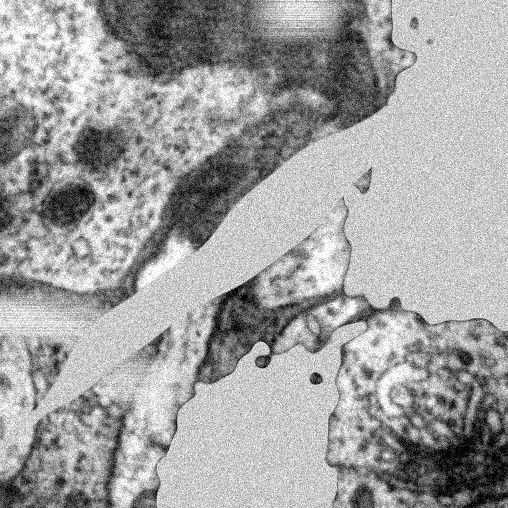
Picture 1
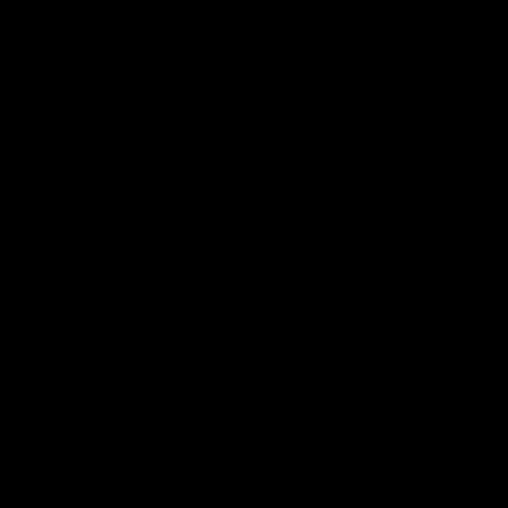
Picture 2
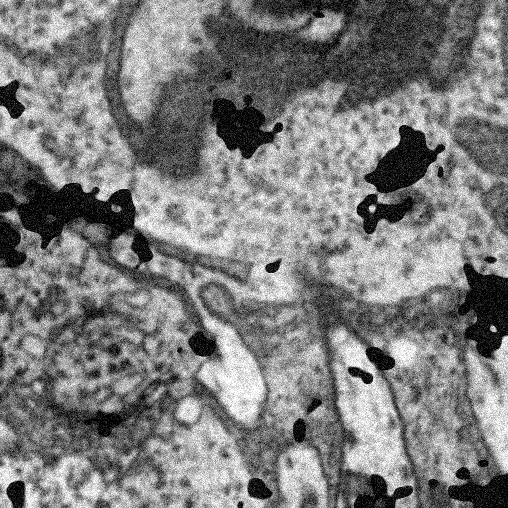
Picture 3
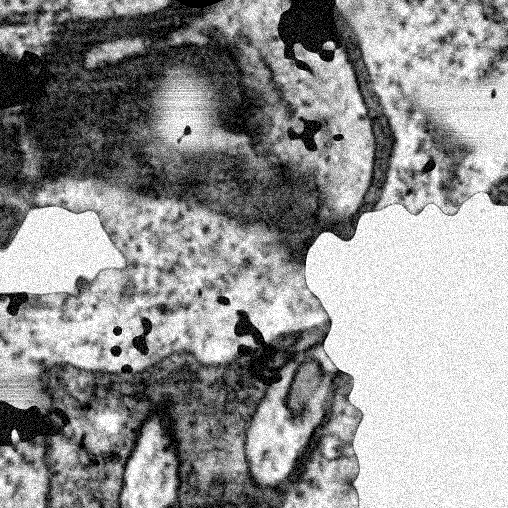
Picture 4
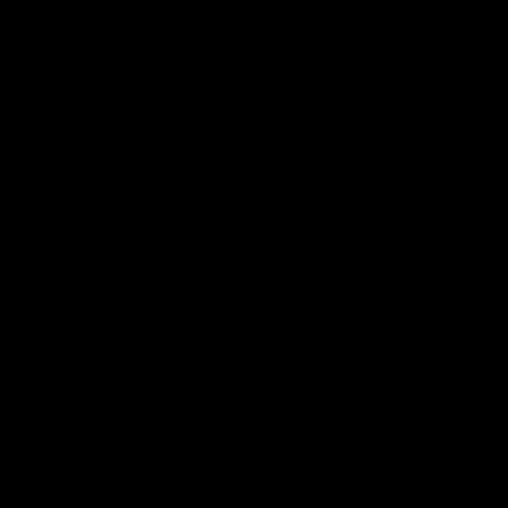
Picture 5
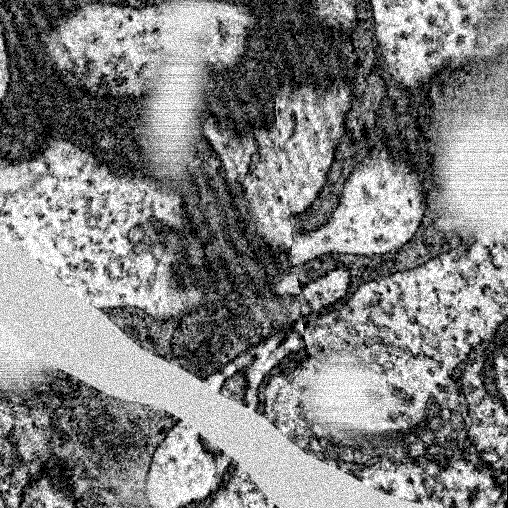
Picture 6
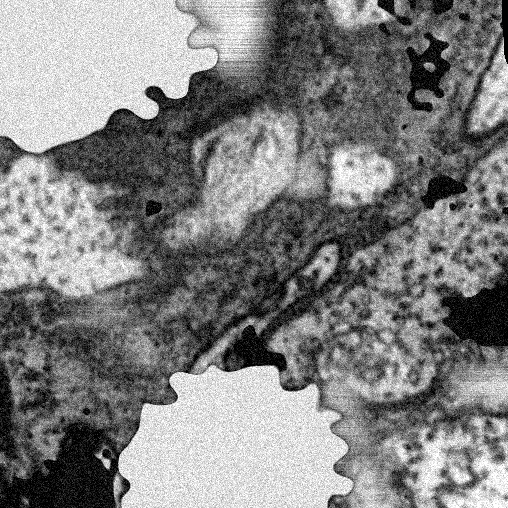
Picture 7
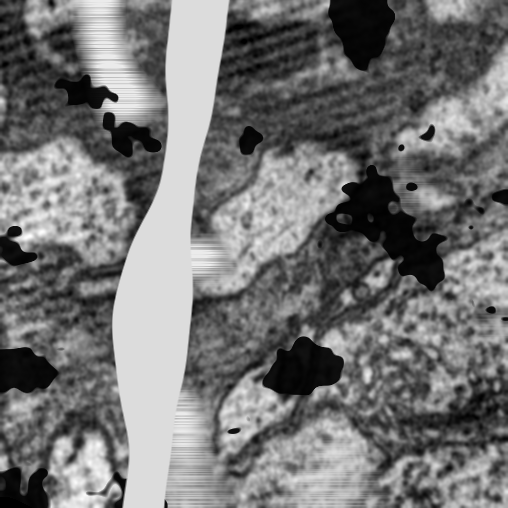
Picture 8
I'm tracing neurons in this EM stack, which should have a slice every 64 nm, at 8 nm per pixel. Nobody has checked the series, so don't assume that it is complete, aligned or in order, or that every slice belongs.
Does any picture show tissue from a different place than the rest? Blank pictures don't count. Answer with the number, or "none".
none

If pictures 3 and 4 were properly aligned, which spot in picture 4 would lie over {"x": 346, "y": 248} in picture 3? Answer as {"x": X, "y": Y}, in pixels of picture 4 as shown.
{"x": 149, "y": 310}

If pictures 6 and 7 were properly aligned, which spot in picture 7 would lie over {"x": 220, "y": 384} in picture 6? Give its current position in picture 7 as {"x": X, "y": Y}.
{"x": 224, "y": 341}

